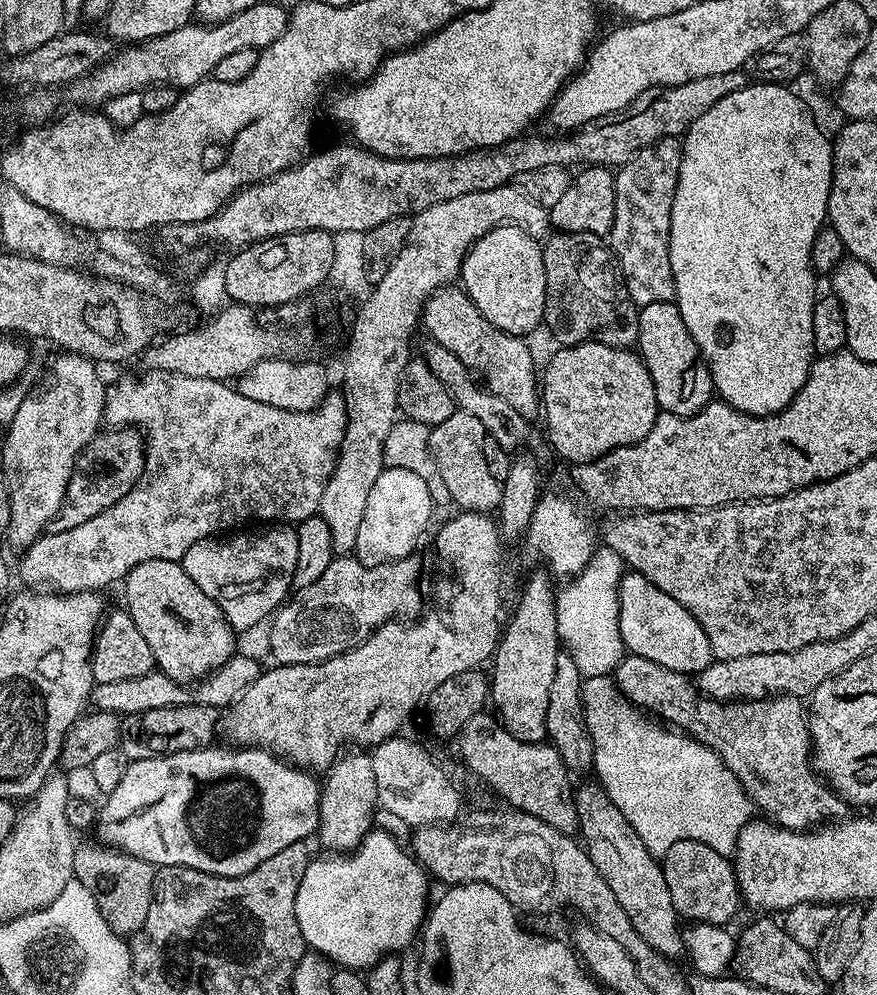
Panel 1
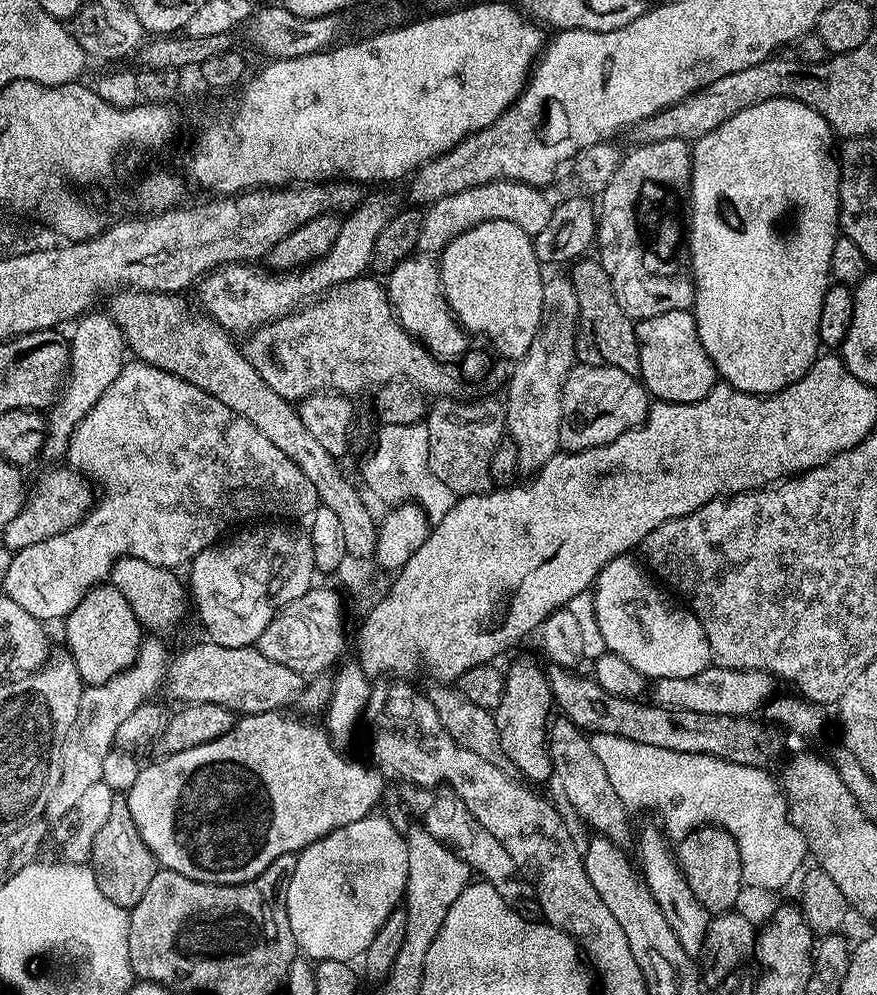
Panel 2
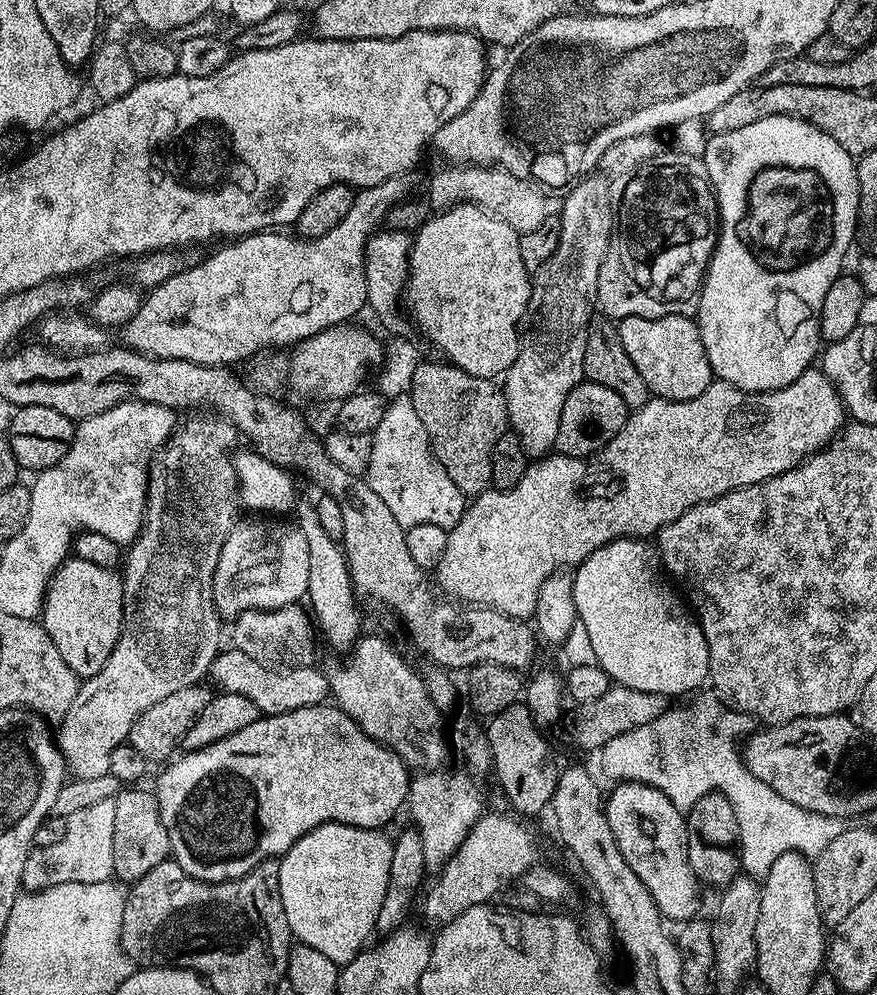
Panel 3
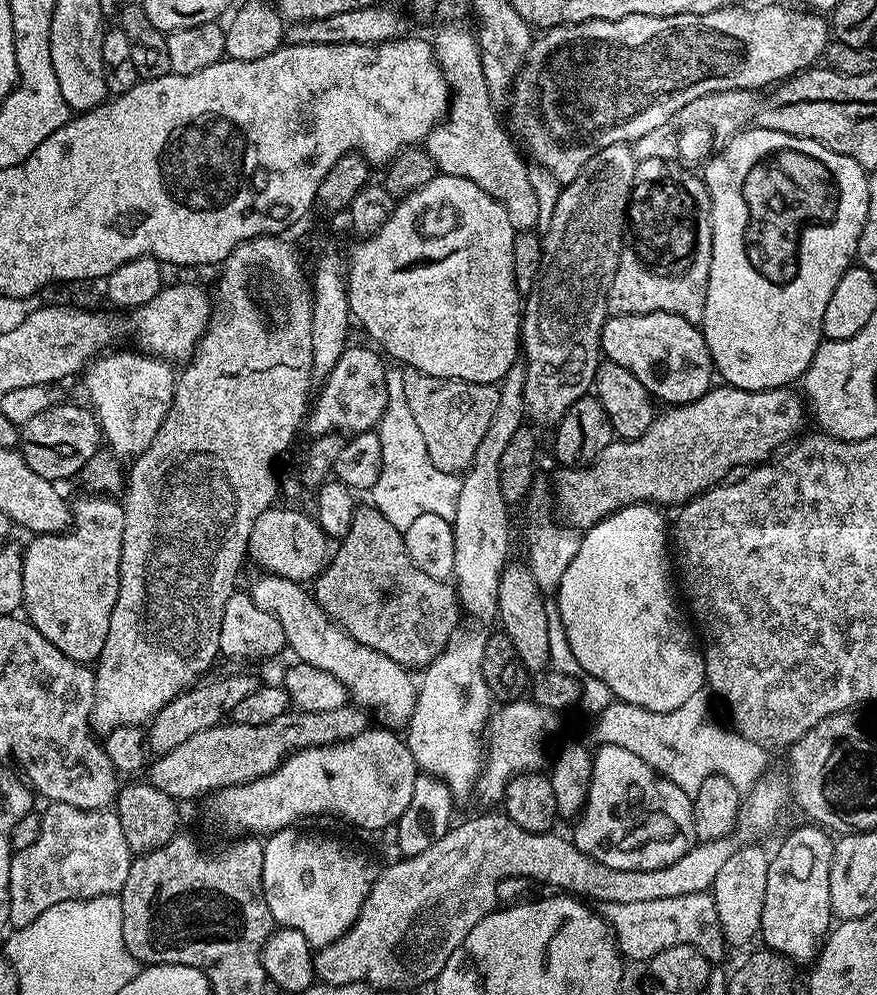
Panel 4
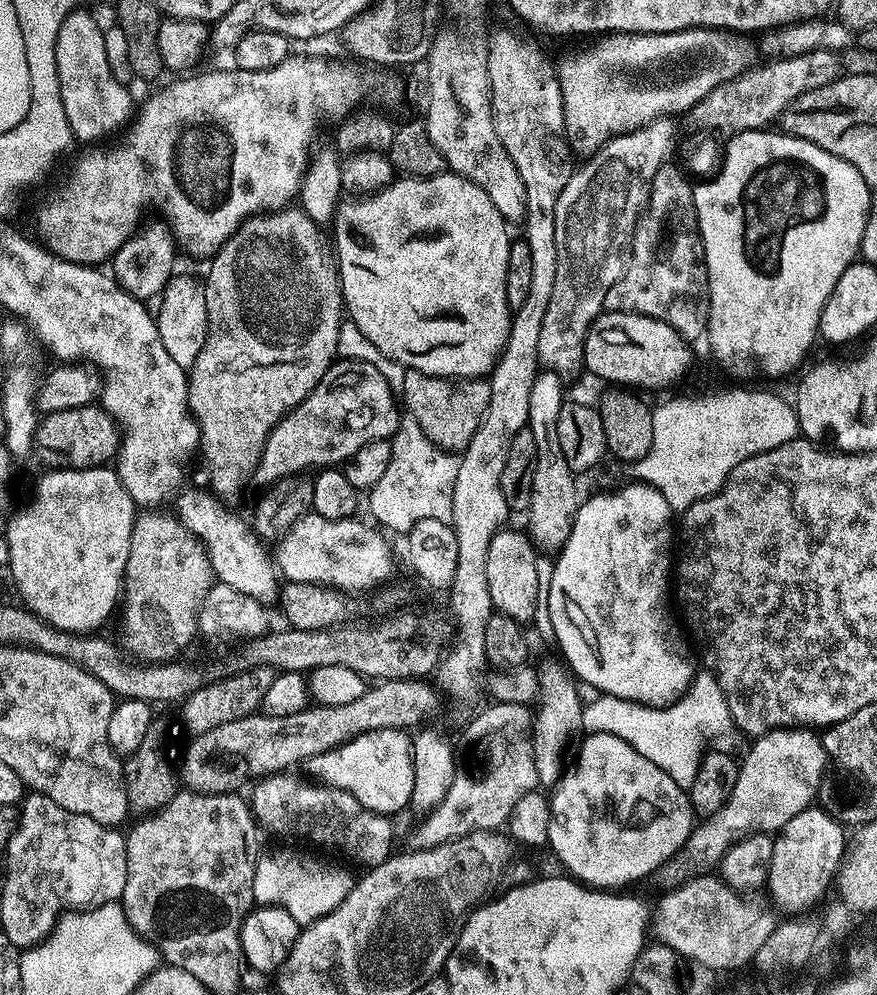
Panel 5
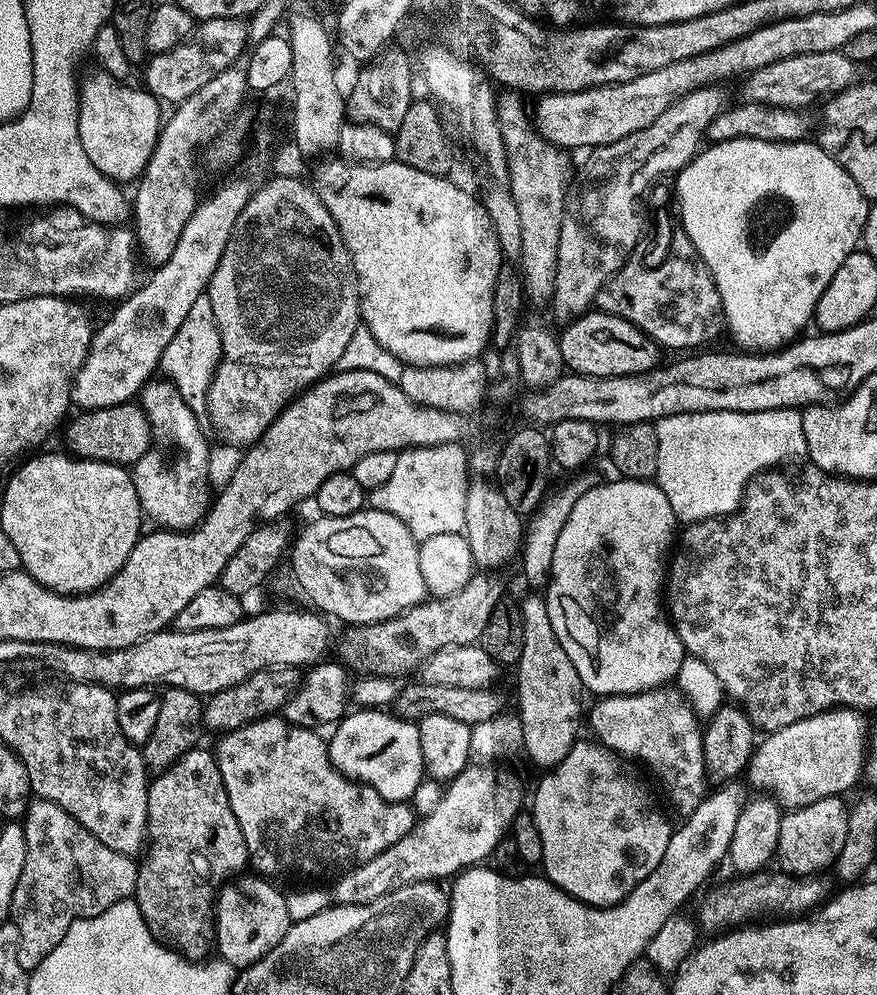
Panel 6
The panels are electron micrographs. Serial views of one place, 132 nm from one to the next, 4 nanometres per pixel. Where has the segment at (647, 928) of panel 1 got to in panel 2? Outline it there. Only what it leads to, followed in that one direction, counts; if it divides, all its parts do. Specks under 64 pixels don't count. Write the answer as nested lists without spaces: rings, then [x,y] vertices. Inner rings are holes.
[[[560,714],[548,725],[548,749],[552,759],[552,770],[555,783],[560,783],[564,791],[564,800],[589,824],[597,836],[604,836],[610,842],[621,846],[628,846],[634,840],[634,828],[628,821],[629,809],[625,808],[622,798],[618,798],[609,776],[598,758],[594,754],[591,739],[579,728],[574,726],[564,715]]]

